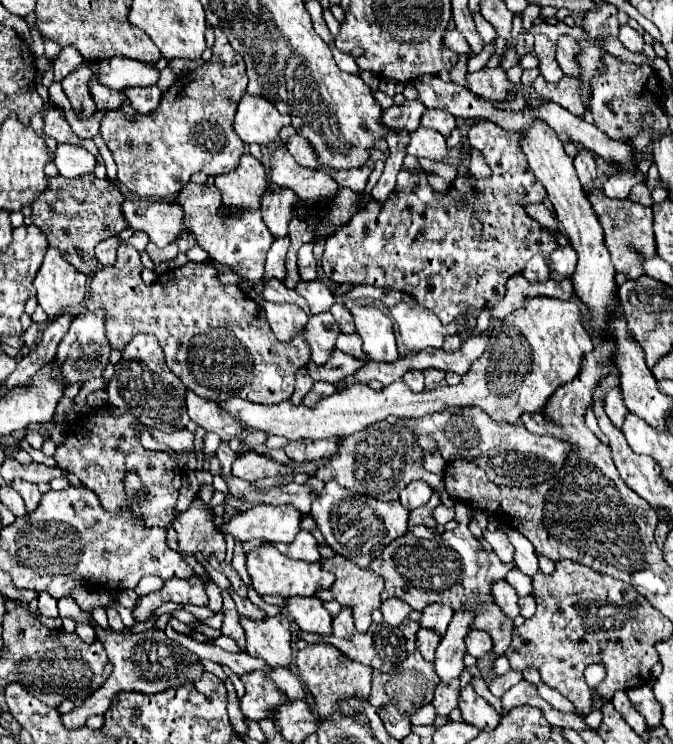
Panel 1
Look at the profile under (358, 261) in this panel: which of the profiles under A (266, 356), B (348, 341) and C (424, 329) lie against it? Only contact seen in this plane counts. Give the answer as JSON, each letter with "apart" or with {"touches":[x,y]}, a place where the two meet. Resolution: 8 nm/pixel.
{"A":"apart","B":"apart","C":{"touches":[433,313]}}

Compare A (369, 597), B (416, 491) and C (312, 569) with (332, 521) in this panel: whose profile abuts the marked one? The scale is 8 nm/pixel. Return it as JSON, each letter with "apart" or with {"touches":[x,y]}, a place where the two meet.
{"A":{"touches":[351,560]},"B":{"touches":[404,506]},"C":"apart"}

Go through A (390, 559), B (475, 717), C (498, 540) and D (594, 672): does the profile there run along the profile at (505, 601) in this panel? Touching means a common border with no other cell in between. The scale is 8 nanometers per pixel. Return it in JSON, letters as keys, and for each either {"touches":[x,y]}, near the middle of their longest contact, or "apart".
{"A":{"touches":[495,603]},"B":"apart","C":"apart","D":"apart"}

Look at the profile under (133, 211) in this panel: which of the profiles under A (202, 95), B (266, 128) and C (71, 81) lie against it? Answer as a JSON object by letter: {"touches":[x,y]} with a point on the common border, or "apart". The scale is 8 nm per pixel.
{"A":{"touches":[151,199]},"B":"apart","C":"apart"}

